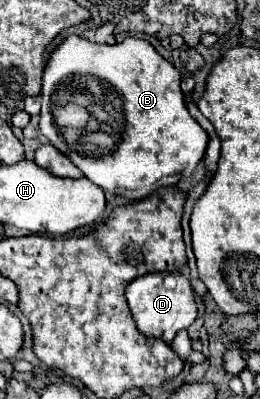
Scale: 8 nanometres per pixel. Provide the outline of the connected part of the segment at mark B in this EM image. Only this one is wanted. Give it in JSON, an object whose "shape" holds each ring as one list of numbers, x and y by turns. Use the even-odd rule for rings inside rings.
{"shape":[[68,36,46,64,40,94,40,132,52,146,66,154,88,180,104,188,104,192,128,200,142,200,160,188,176,186,182,178,190,178,206,154,208,132,190,116,184,104,180,72,164,60,148,40,130,36,108,46,88,42,80,36],[90,80,100,82,104,100,114,112,120,112,120,132,114,132,114,136,108,136,108,142,102,144,68,144,60,138,60,128,54,124,56,120,50,108,52,94,60,90,86,92]]}

